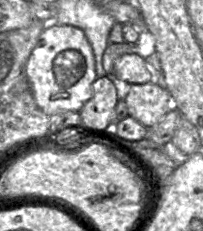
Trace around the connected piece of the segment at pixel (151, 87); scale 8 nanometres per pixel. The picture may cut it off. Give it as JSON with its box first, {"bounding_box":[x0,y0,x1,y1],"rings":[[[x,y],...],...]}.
{"bounding_box":[114,78,173,128],"rings":[[[116,78],[114,83],[122,89],[129,116],[146,128],[158,123],[173,106],[169,91],[156,83],[126,84]]]}

